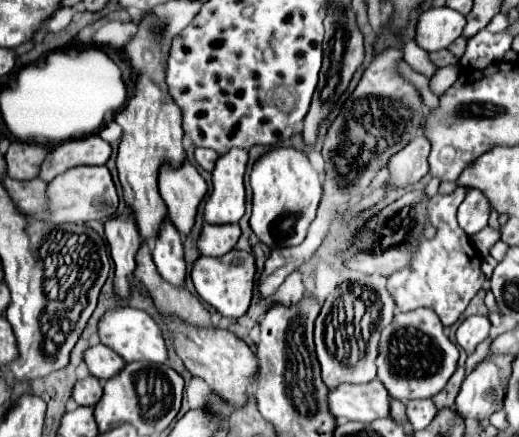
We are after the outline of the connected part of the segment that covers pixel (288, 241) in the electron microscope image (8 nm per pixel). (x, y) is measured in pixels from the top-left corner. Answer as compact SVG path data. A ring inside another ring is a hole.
M273 148L261 156L251 170L251 218L249 226L255 236L269 248L297 246L305 240L307 228L315 218L321 200L321 182L307 156L295 148Z

